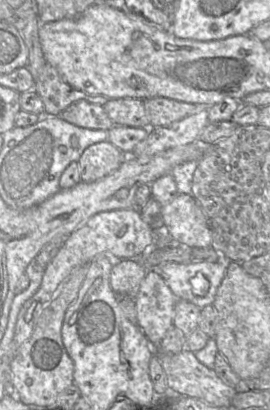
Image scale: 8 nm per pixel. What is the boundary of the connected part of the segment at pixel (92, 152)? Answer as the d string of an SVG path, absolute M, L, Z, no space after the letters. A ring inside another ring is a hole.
M108 140L88 146L78 162L80 180L91 183L119 168L125 154Z

